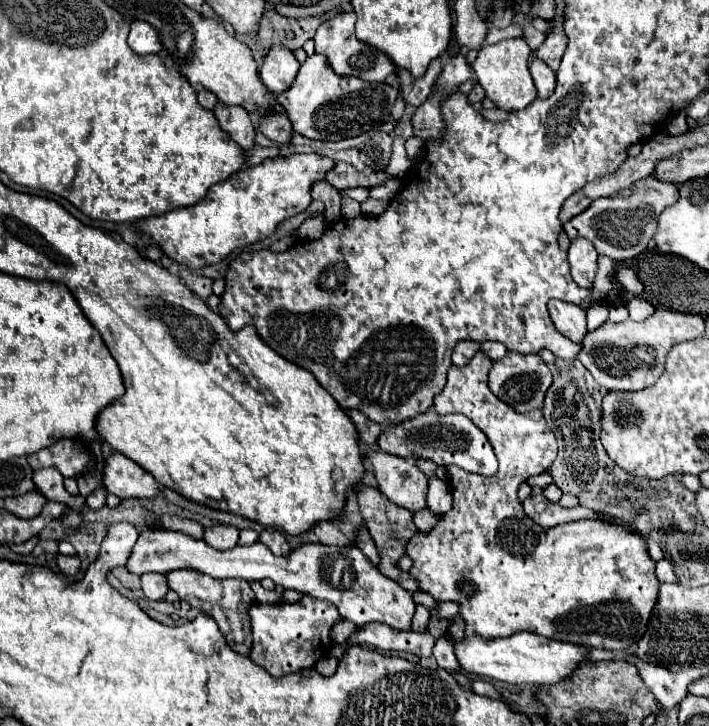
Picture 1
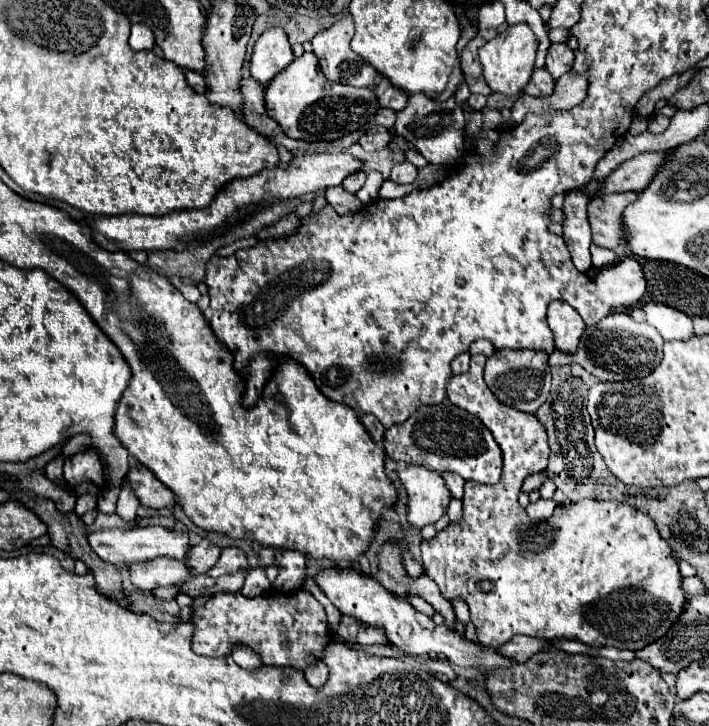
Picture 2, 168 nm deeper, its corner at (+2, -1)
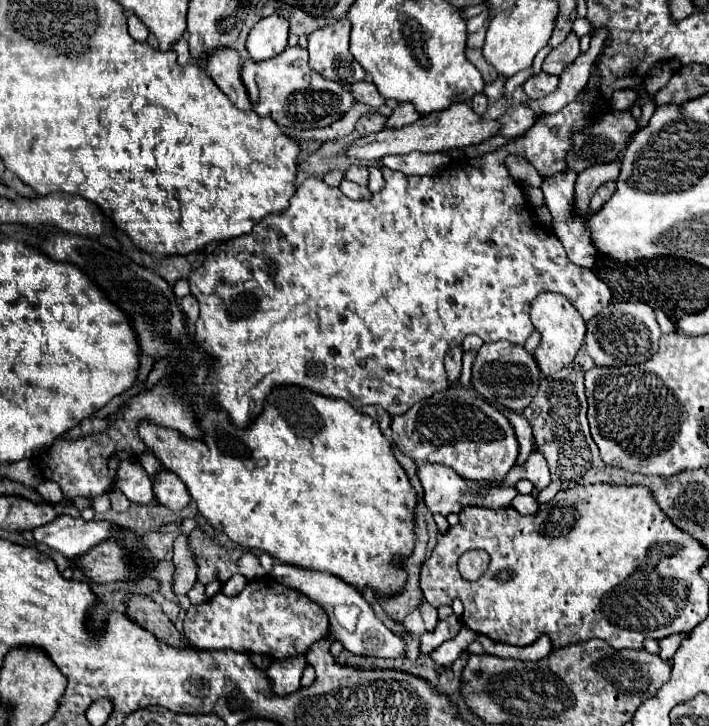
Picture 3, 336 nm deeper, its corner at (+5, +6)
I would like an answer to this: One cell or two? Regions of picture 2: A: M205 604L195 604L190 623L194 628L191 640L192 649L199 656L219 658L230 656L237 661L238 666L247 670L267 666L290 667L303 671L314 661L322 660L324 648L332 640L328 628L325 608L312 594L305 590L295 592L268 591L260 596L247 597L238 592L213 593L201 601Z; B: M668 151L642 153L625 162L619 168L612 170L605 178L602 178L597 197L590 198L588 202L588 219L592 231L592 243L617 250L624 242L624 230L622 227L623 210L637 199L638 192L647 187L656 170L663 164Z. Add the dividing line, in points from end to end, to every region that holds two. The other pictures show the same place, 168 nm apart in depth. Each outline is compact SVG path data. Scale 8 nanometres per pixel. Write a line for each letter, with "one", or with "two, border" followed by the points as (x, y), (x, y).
A: two, border (230, 654), (237, 644), (245, 644), (260, 657), (263, 665)
B: two, border (637, 193), (631, 190), (598, 195)

